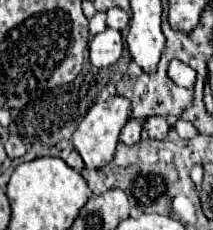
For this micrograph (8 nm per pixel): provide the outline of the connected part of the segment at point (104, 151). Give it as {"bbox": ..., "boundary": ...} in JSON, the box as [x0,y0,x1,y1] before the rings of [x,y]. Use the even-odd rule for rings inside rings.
{"bbox":[72,95,130,169],"boundary":[[[112,95],[106,101],[98,101],[90,107],[90,111],[86,113],[86,117],[82,119],[82,123],[78,125],[78,129],[72,135],[74,149],[84,159],[86,169],[100,169],[100,167],[108,165],[114,159],[118,137],[120,137],[122,127],[128,121],[128,117],[130,117],[130,105],[128,105],[126,97]]]}

